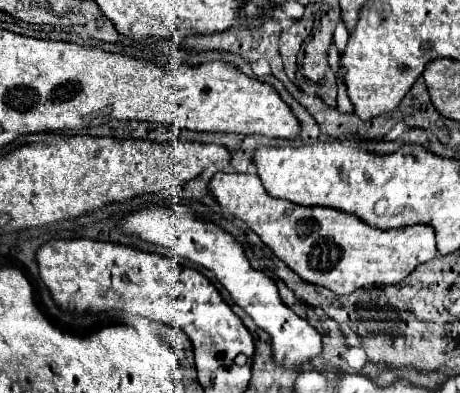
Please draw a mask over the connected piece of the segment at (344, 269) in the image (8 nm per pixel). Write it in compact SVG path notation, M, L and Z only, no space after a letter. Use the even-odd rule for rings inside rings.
M216 173L208 183L208 191L222 209L244 221L294 273L336 295L350 295L362 287L398 285L414 267L438 255L434 233L426 225L380 233L380 229L368 229L356 217L336 213L336 209L298 207L268 197L256 173Z

